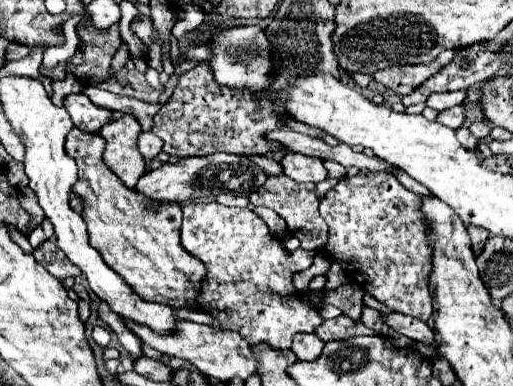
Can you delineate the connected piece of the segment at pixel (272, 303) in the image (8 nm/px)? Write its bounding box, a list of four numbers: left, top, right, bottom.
[181,202,323,350]

